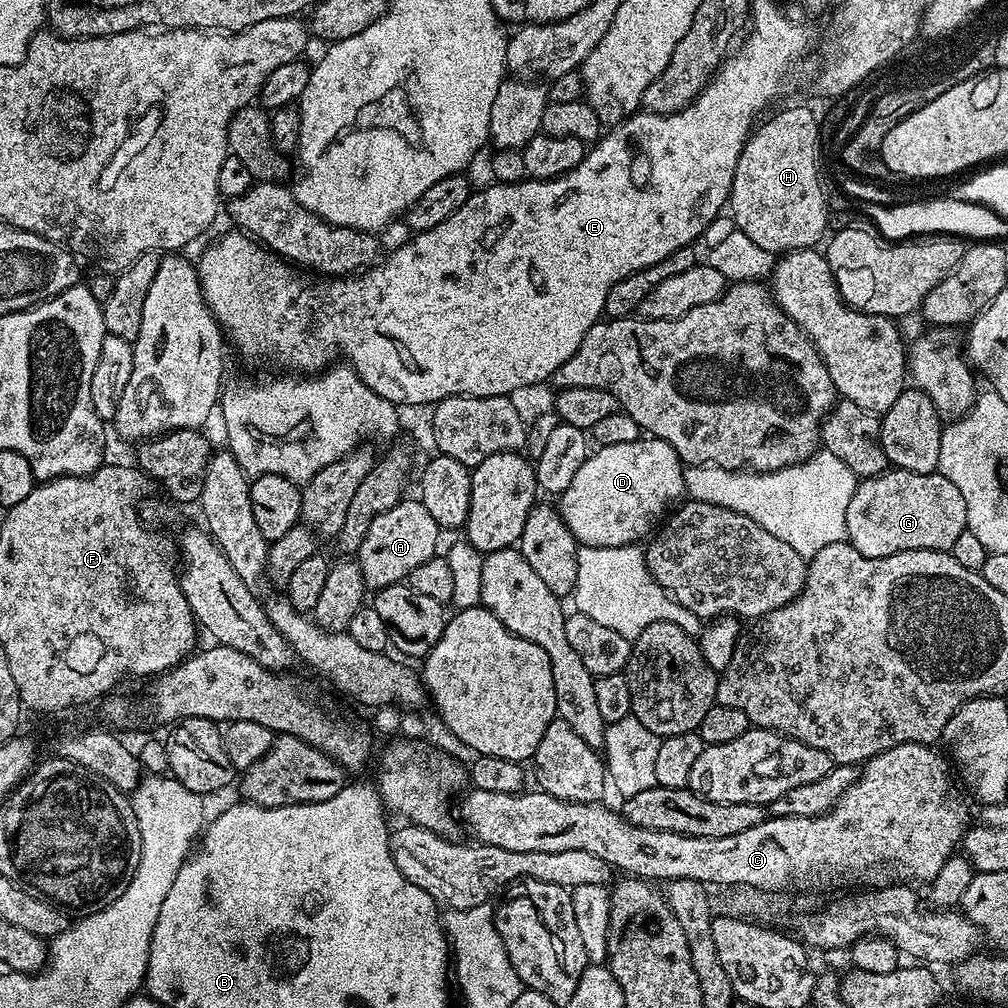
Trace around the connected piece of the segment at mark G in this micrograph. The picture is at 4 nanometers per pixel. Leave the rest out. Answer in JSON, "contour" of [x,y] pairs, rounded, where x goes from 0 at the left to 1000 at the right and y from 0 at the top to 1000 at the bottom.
{"contour":[[[886,463],[880,468],[854,475],[850,479],[847,490],[843,494],[843,502],[839,502],[839,533],[842,540],[859,554],[879,554],[883,550],[891,550],[895,546],[931,546],[939,548],[946,542],[950,530],[958,527],[958,498],[942,478],[942,474],[934,472],[932,467],[911,470]]]}

